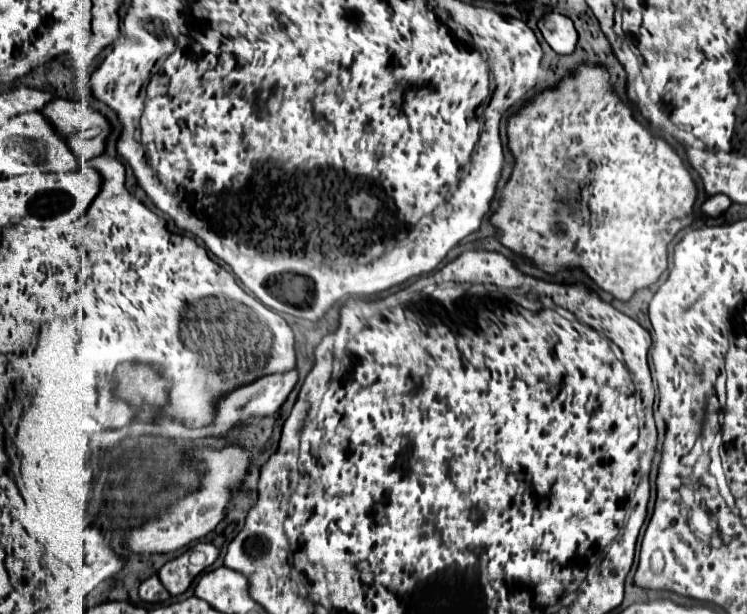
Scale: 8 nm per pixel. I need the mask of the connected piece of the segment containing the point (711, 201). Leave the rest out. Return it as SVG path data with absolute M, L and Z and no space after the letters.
M713 195L707 197L707 201L701 205L701 211L709 217L719 217L723 211L727 211L727 207L731 205L731 199L725 195Z

